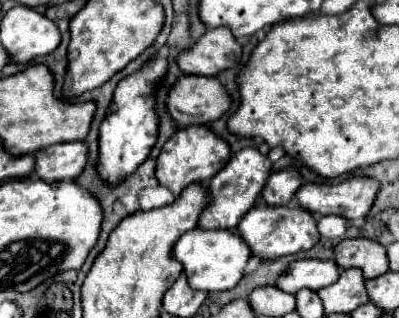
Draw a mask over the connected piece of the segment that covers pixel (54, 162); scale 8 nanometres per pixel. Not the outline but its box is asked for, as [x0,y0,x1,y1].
[35,141,89,183]

